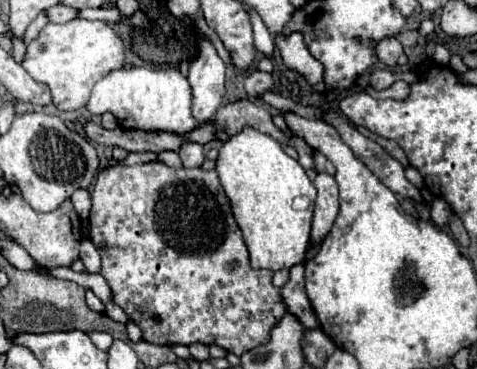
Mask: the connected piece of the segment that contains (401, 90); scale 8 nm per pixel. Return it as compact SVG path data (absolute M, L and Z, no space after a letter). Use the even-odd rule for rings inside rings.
M397 81L395 85L383 89L383 91L375 91L371 85L365 89L369 95L389 95L391 99L405 99L409 95L409 85L405 81Z

